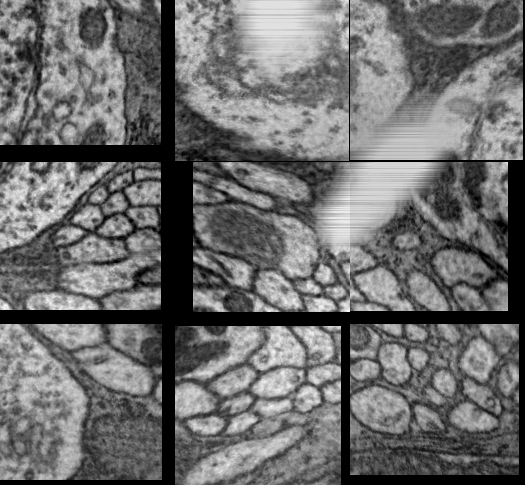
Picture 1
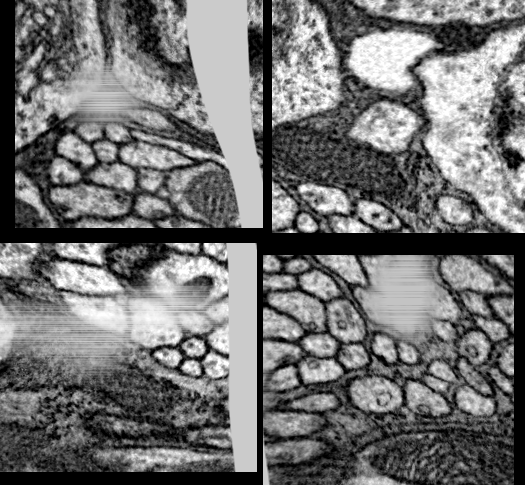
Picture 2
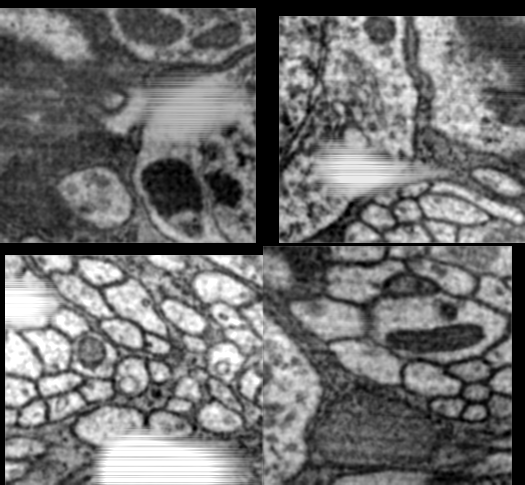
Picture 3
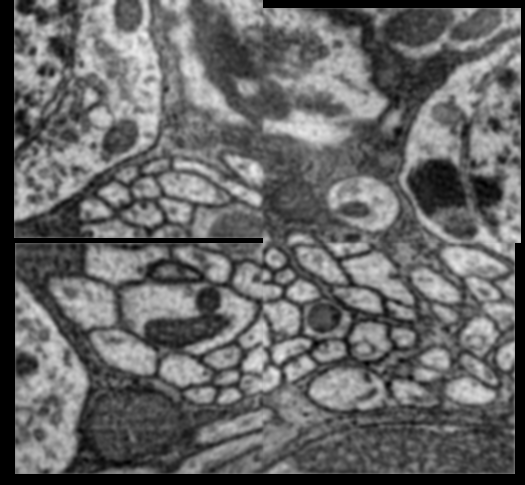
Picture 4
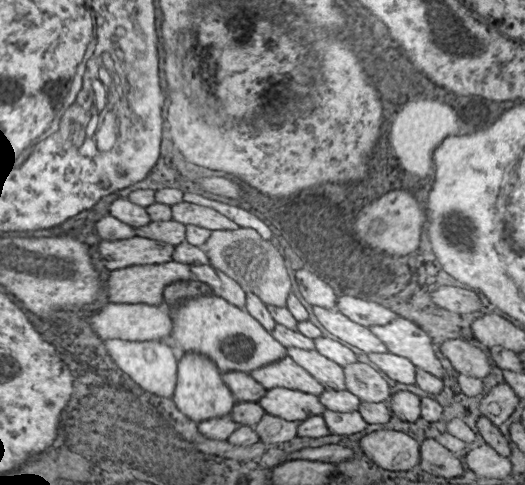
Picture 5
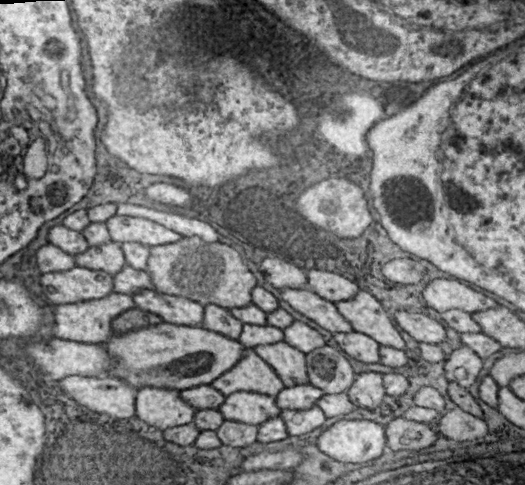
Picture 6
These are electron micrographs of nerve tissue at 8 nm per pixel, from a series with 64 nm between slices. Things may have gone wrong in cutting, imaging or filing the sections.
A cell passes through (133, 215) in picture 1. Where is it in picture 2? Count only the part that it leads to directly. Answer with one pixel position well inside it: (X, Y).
(151, 182)

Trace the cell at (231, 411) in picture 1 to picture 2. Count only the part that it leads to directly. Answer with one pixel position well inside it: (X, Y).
(194, 347)

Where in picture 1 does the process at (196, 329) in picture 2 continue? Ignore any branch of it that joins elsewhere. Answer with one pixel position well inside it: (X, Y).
(233, 382)

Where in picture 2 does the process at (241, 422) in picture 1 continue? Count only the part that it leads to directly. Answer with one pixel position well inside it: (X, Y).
(193, 367)

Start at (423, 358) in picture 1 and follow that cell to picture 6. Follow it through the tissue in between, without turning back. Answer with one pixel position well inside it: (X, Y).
(396, 386)

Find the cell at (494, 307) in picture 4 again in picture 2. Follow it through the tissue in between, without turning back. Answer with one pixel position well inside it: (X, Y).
(496, 330)

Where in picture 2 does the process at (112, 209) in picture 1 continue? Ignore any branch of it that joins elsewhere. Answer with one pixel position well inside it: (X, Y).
(105, 151)

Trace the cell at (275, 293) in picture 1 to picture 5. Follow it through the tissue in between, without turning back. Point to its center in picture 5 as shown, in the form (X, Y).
(255, 306)

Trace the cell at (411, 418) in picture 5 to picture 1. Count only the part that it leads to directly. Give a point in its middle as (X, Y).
(397, 369)

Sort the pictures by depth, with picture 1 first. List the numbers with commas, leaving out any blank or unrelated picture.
1, 4, 3, 6, 5, 2

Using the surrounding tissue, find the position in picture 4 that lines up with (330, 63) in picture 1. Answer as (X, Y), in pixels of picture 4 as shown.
(312, 73)

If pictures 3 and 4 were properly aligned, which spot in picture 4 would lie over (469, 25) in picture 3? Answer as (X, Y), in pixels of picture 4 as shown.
(209, 6)

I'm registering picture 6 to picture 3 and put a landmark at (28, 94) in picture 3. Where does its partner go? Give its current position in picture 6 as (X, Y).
(256, 114)

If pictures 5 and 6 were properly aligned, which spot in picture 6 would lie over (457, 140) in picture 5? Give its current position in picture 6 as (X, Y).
(389, 120)

